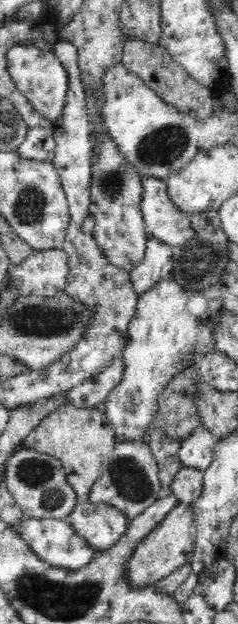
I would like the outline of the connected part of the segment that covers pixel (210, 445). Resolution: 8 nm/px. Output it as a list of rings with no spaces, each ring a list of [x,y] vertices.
[[[201,423],[180,440],[179,454],[183,467],[197,468],[204,472],[212,464],[218,442],[219,439]]]

